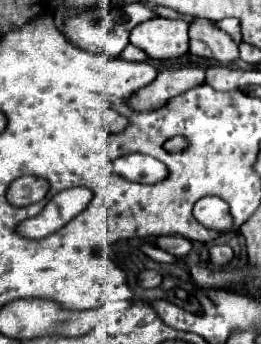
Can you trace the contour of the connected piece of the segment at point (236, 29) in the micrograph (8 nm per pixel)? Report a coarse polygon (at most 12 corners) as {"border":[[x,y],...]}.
{"border":[[238,19],[216,21],[228,33],[236,43],[242,41]]}

